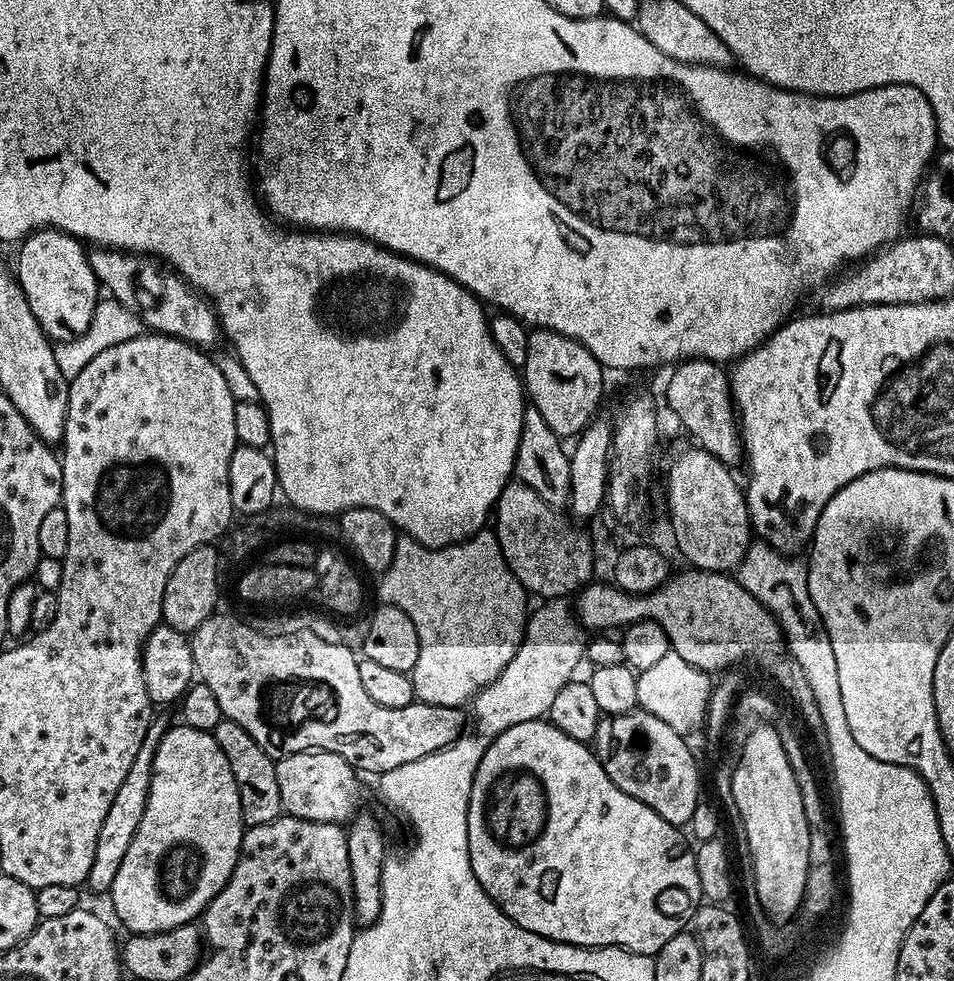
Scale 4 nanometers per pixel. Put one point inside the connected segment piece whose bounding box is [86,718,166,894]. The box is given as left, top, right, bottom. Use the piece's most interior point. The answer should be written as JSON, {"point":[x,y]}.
{"point":[121,823]}

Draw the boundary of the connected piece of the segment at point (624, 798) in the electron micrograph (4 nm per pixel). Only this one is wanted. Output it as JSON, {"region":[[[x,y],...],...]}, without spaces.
{"region":[[[547,719],[531,720],[530,722],[518,722],[510,726],[498,738],[492,740],[492,744],[482,754],[478,762],[478,770],[474,774],[474,782],[470,790],[470,806],[468,807],[468,849],[470,850],[470,866],[474,878],[486,890],[486,894],[506,915],[518,926],[530,930],[539,936],[545,936],[547,940],[555,940],[558,944],[573,944],[579,948],[624,948],[627,952],[655,957],[657,952],[682,931],[679,924],[672,916],[667,916],[656,903],[663,892],[671,888],[677,888],[685,892],[690,899],[701,899],[700,883],[698,882],[698,866],[696,865],[696,853],[691,847],[684,845],[680,837],[681,829],[677,825],[666,822],[650,806],[638,802],[638,798],[630,798],[606,774],[606,770],[600,765],[595,751],[585,741],[570,738],[570,734],[562,734]]]}

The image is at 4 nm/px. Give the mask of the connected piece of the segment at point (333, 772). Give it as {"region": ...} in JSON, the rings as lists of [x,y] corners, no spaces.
{"region":[[[315,751],[282,756],[276,760],[276,773],[278,794],[282,794],[282,809],[287,815],[341,826],[347,825],[357,815],[361,777],[357,769],[338,754]]]}

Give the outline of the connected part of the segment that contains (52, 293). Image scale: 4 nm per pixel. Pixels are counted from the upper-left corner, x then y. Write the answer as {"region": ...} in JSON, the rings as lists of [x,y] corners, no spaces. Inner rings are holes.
{"region":[[[42,228],[29,232],[19,241],[18,248],[20,253],[16,256],[14,275],[26,294],[26,302],[30,302],[34,318],[38,318],[38,326],[42,326],[48,339],[63,342],[86,334],[102,288],[88,261],[85,245],[56,228]]]}

